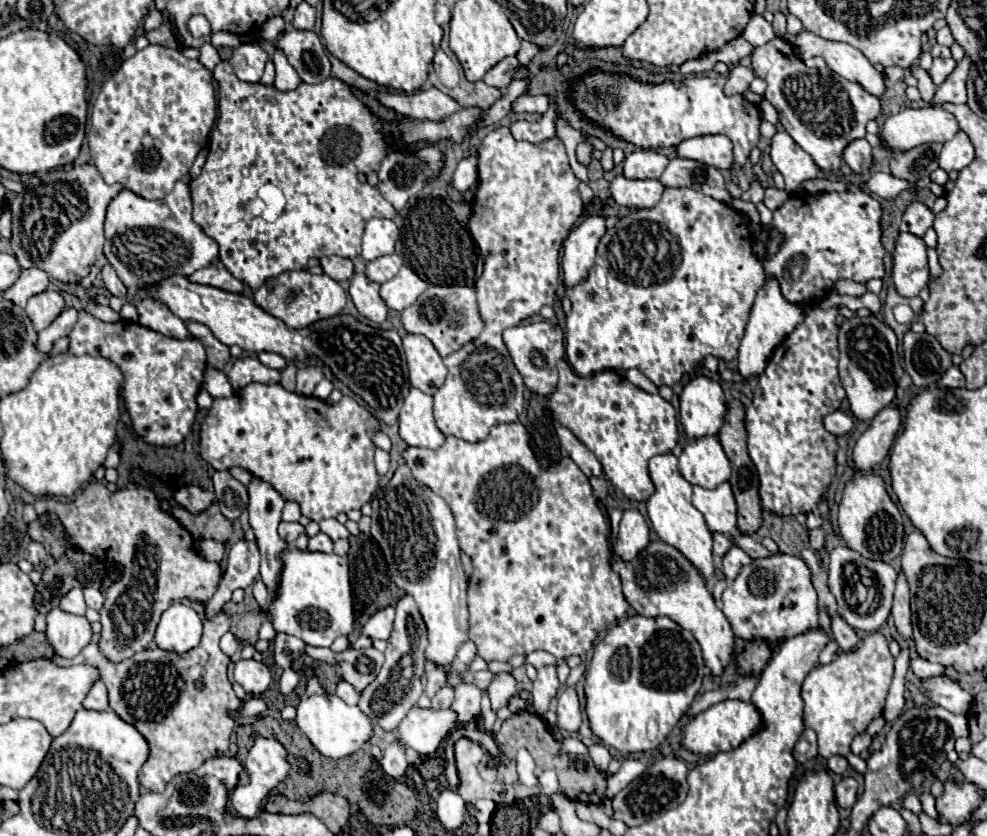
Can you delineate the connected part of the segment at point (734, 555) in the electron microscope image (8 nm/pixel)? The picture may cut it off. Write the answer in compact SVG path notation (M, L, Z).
M732 546L732 548L726 552L726 556L722 558L722 572L724 572L726 580L732 582L732 580L740 574L740 570L742 570L744 566L748 566L750 562L752 562L752 558L750 558L744 550L740 550L738 546Z

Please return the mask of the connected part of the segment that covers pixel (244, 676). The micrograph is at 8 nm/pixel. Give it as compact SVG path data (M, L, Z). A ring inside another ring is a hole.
M238 660L234 666L234 680L246 690L246 694L258 696L270 686L272 676L262 662Z

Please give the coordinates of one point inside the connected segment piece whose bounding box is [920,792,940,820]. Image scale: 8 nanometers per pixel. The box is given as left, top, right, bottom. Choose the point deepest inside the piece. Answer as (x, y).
(927, 801)

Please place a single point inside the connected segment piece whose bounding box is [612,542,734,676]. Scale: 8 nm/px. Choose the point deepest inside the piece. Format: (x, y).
(660, 582)

